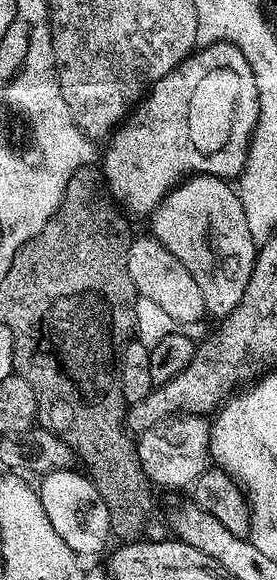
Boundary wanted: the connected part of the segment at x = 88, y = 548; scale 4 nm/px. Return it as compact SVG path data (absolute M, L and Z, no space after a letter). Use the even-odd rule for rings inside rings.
M76 470L51 472L39 481L38 491L42 510L46 510L50 526L54 528L58 538L62 538L66 546L70 546L72 552L83 554L83 552L105 551L104 543L110 540L108 507L106 502L102 502L98 490L87 475L79 476Z

